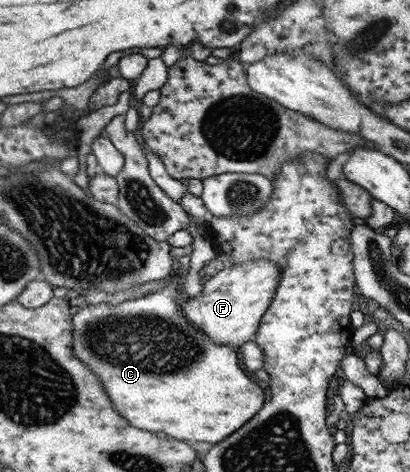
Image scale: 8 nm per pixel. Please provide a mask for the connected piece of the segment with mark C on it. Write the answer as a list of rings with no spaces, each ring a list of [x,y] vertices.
[[[169,282],[151,295],[129,300],[121,306],[97,304],[79,307],[73,317],[73,349],[80,360],[93,368],[93,372],[97,372],[101,380],[105,380],[105,388],[109,388],[109,392],[113,392],[113,400],[117,400],[115,407],[121,410],[120,415],[129,424],[147,432],[165,432],[167,436],[181,441],[218,444],[261,410],[265,394],[243,372],[237,352],[231,345],[217,344],[196,325],[185,320],[181,305],[179,306],[181,296],[177,284]]]

